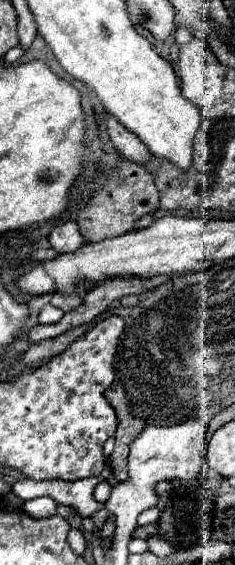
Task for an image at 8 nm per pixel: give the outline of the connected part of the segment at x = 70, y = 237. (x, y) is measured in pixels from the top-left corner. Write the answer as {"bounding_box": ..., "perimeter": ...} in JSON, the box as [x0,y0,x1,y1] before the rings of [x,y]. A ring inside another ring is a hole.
{"bounding_box":[48,222,84,254],"perimeter":[[[64,222],[64,224],[56,226],[50,232],[48,242],[50,242],[50,246],[52,246],[52,250],[56,254],[74,252],[74,250],[78,250],[84,244],[84,240],[82,240],[82,236],[78,232],[78,224],[76,222]]]}

